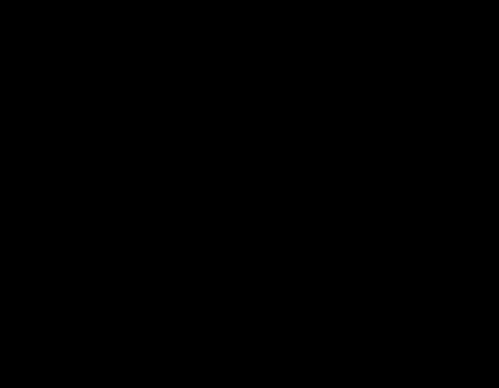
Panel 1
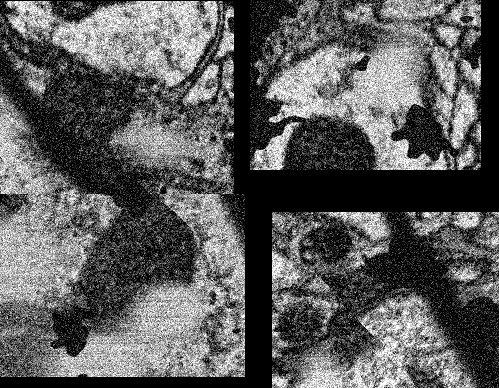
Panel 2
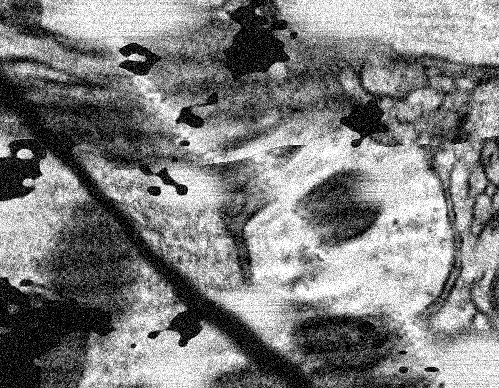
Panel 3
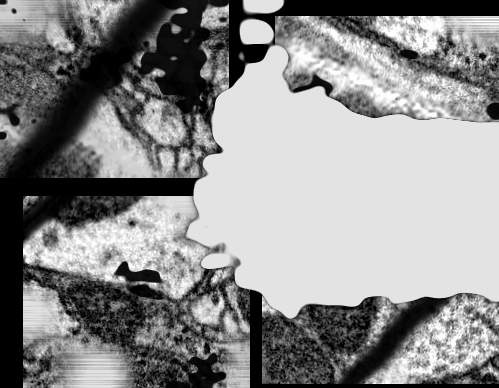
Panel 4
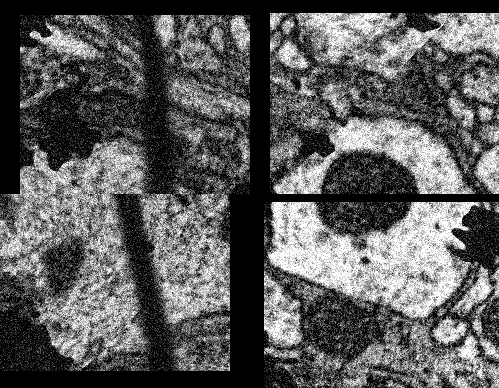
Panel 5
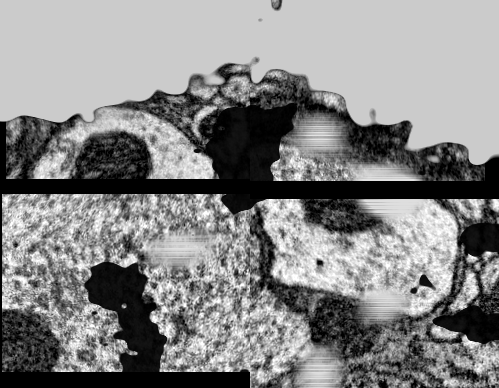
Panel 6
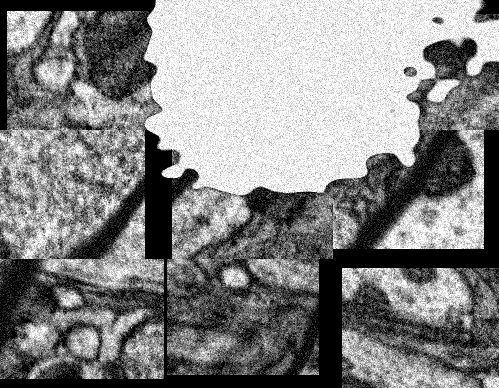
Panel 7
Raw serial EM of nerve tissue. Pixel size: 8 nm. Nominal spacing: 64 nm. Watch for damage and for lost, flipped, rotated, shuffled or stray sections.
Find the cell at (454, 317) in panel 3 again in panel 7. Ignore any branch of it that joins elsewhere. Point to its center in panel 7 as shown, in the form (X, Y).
(54, 76)

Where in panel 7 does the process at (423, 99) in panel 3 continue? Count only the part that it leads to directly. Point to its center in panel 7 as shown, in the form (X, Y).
(34, 340)

